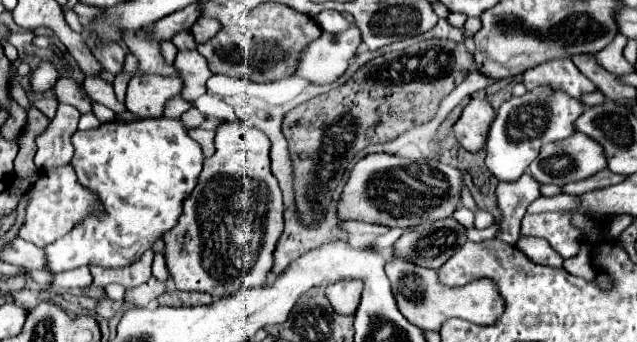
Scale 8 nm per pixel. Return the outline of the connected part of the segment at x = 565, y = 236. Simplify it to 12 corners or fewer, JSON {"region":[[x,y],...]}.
{"region":[[568,212],[526,214],[522,236],[548,240],[574,256],[582,232]]}

